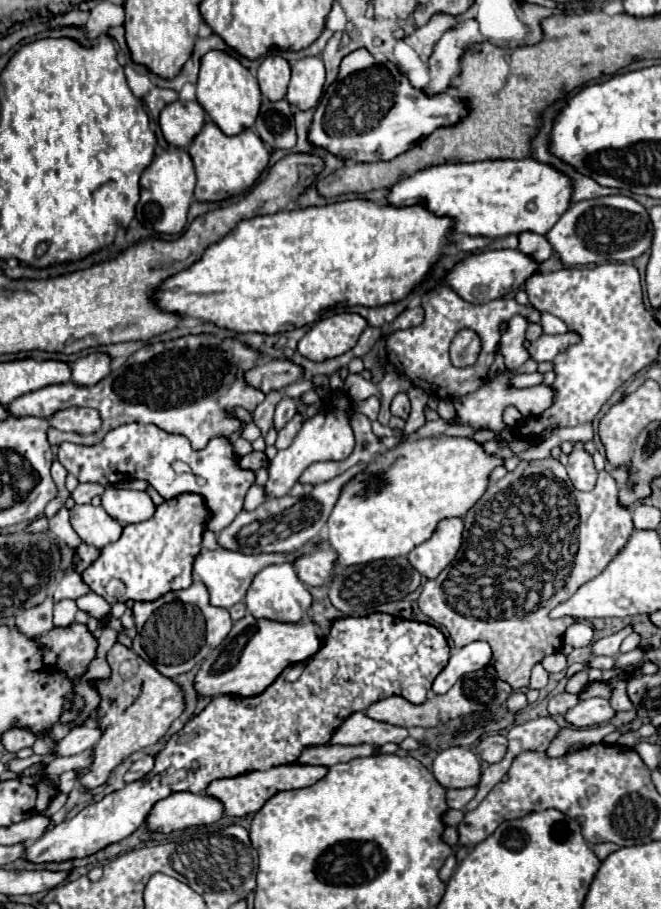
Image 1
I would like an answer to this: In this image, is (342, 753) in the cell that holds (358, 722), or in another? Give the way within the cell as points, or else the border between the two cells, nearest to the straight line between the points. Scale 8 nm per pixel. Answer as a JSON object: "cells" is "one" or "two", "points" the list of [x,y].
{"cells":"two","points":[[329,743],[341,745],[371,744],[378,746],[384,745],[385,743],[399,744]]}

